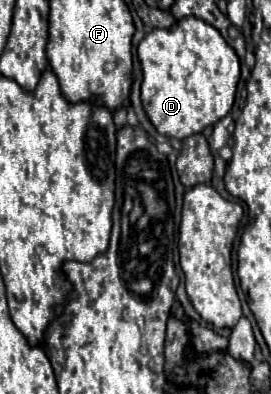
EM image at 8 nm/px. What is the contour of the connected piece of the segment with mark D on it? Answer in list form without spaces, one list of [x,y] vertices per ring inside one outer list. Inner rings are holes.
[[[187,16],[171,28],[151,30],[139,42],[137,56],[143,68],[143,108],[159,134],[183,140],[229,114],[239,82],[239,58],[205,20]]]

